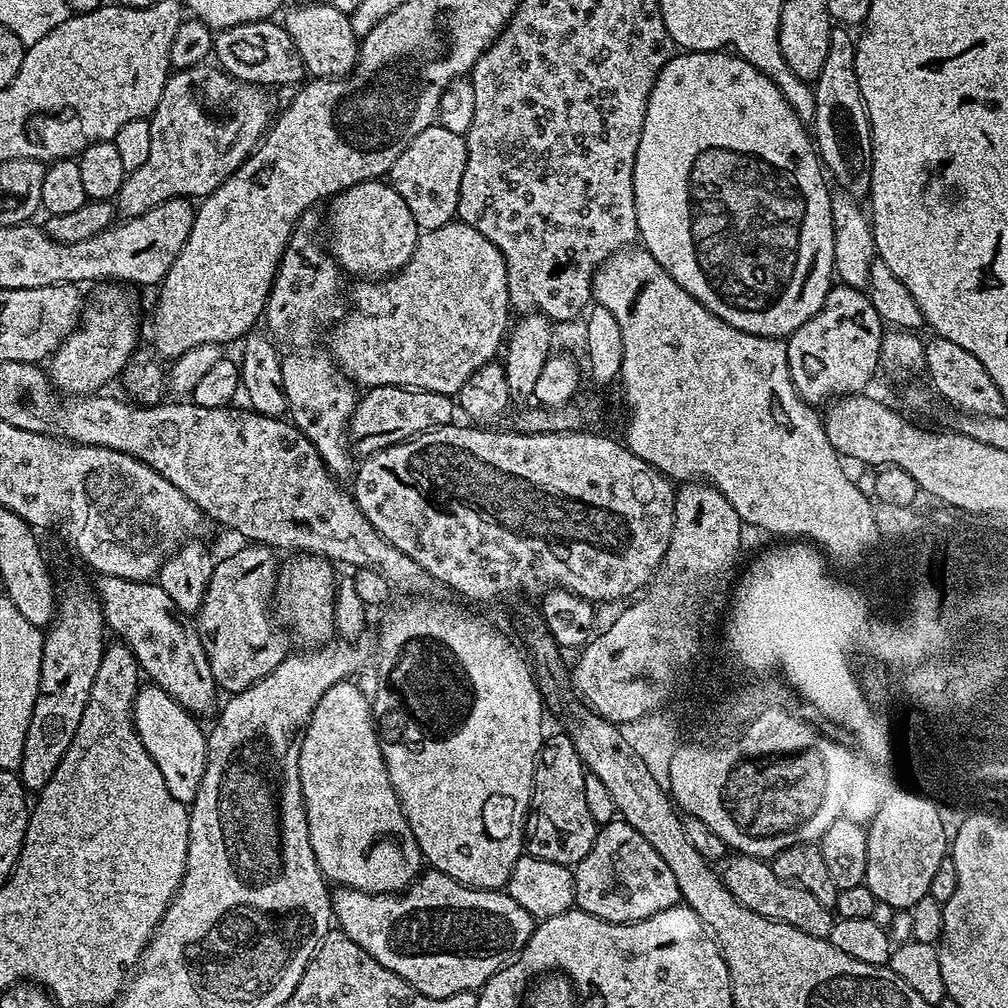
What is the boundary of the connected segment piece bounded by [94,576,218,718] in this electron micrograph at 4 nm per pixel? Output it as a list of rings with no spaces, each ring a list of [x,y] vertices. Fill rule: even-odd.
[[[100,576],[97,581],[94,592],[104,612],[105,625],[120,635],[117,637],[134,654],[143,675],[166,690],[174,702],[181,704],[193,716],[211,717],[218,708],[218,687],[195,623],[174,606],[170,594],[162,590],[159,582],[127,580],[117,576]]]

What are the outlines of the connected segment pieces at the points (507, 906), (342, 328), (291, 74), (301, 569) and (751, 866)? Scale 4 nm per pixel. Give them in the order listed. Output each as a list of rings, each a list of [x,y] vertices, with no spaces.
[[[435,870],[425,871],[411,887],[399,894],[359,892],[353,888],[337,887],[332,892],[332,915],[335,923],[338,925],[339,931],[345,932],[351,940],[358,942],[358,946],[362,946],[362,950],[366,950],[366,954],[370,954],[370,958],[374,958],[374,962],[386,966],[386,970],[394,970],[394,974],[398,974],[398,978],[402,978],[407,984],[414,986],[414,990],[418,990],[430,998],[446,998],[459,992],[476,992],[483,988],[484,983],[498,969],[504,967],[509,960],[515,957],[516,953],[524,949],[526,942],[532,936],[534,927],[532,916],[526,914],[526,910],[522,910],[522,906],[518,906],[518,902],[514,902],[514,898],[510,898],[507,891],[490,888],[467,888],[464,884],[459,884],[454,878],[450,878],[446,874]]]
[[[453,222],[446,226],[438,226],[429,232],[421,231],[410,262],[406,262],[406,266],[402,266],[400,271],[395,272],[393,276],[386,276],[378,280],[365,279],[357,284],[360,285],[353,292],[351,289],[350,292],[350,307],[343,319],[331,329],[332,337],[329,340],[327,337],[326,347],[331,352],[337,368],[345,376],[349,376],[353,384],[363,386],[365,389],[378,386],[398,386],[399,388],[415,388],[421,392],[437,392],[455,397],[462,382],[466,382],[466,378],[470,378],[470,374],[483,371],[496,352],[499,353],[510,326],[506,262],[498,250],[498,246],[494,246],[494,242],[490,242],[490,238],[486,238],[486,234],[478,234],[478,230],[474,230],[474,226],[469,224]]]
[[[272,18],[258,22],[242,22],[238,26],[219,29],[214,36],[214,60],[228,75],[236,80],[244,80],[247,84],[299,85],[306,76],[302,54],[298,54],[283,23]]]
[[[296,554],[279,565],[276,573],[274,612],[281,621],[289,624],[291,635],[296,636],[304,646],[323,646],[333,639],[334,598],[336,597],[337,573],[332,573],[333,565],[322,556]]]
[[[732,854],[723,861],[722,867],[724,887],[730,890],[736,901],[746,906],[746,910],[754,910],[754,914],[762,914],[762,918],[789,924],[811,936],[827,938],[830,934],[834,923],[833,909],[822,906],[814,894],[806,894],[806,890],[782,882],[782,878],[774,874],[771,863],[754,856]]]

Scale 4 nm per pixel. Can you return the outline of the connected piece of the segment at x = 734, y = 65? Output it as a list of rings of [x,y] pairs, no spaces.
[[[728,50],[718,52],[686,52],[673,55],[658,74],[646,106],[646,118],[642,126],[642,138],[638,138],[638,154],[634,162],[634,206],[638,222],[638,240],[644,251],[649,252],[706,310],[710,310],[722,322],[755,336],[787,338],[798,326],[810,322],[834,287],[834,230],[830,218],[832,196],[828,192],[829,181],[809,129],[794,114],[790,102],[778,90],[778,86],[766,74],[762,74],[750,62]]]

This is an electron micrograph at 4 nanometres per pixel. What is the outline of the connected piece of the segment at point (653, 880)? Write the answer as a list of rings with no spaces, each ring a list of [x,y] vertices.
[[[619,818],[597,831],[590,854],[575,865],[572,877],[575,907],[606,922],[633,924],[635,920],[645,920],[681,903],[678,882],[674,882],[674,874],[670,874],[670,866],[662,862],[654,846],[650,846],[634,826]]]

